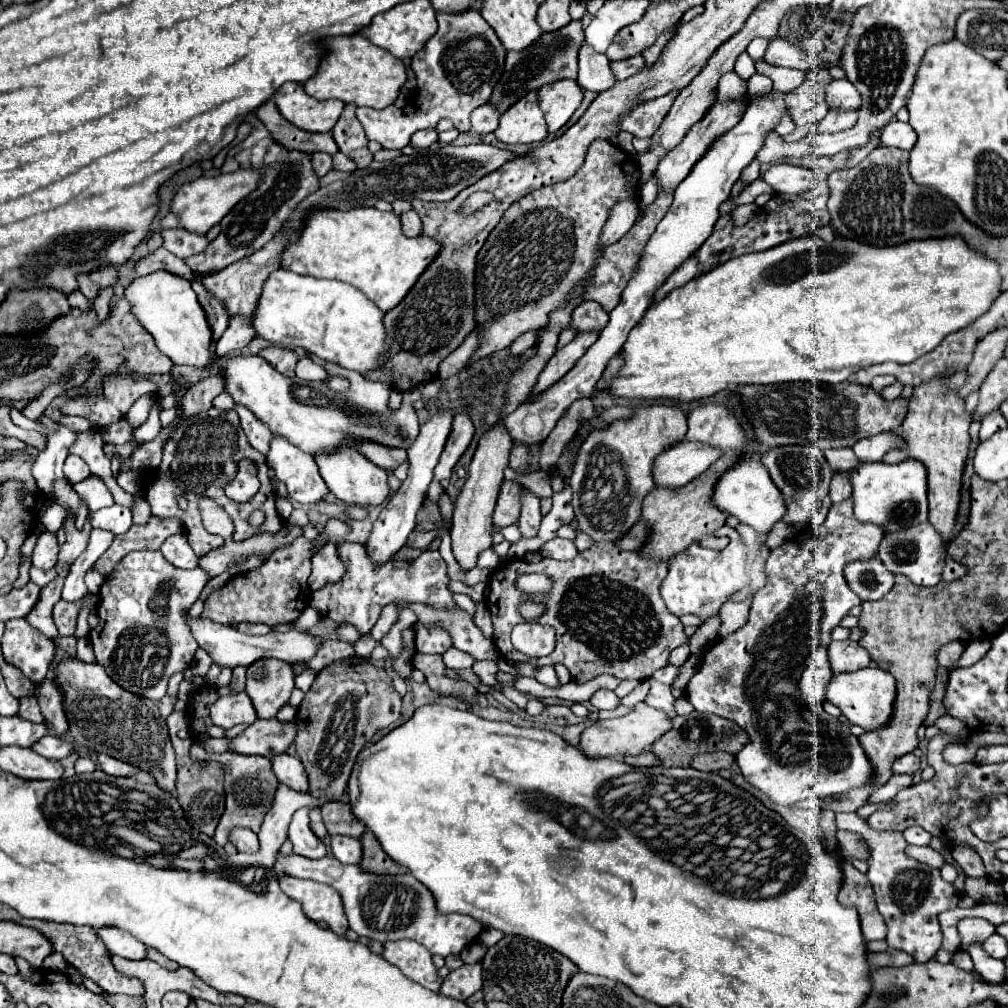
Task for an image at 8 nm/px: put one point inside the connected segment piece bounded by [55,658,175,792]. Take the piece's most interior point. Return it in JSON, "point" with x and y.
{"point":[102,716]}

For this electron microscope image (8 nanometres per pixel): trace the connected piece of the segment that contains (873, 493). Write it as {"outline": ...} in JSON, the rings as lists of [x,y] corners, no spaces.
{"outline":[[[907,458],[899,464],[859,464],[851,470],[855,518],[861,522],[875,522],[885,530],[897,530],[927,520],[927,470],[925,464]]]}

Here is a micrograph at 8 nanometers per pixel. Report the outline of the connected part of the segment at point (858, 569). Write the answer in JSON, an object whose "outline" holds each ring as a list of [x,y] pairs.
{"outline":[[[863,560],[857,564],[849,564],[845,568],[845,578],[849,588],[865,602],[865,600],[881,600],[891,588],[895,576],[885,572],[881,560]]]}

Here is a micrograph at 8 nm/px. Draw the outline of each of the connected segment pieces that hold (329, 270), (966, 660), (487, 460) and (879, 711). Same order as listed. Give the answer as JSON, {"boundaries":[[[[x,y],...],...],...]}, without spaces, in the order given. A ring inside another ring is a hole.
{"boundaries":[[[[353,208],[349,212],[325,210],[325,212],[313,212],[313,216],[309,216],[309,224],[305,224],[305,232],[301,232],[301,240],[297,240],[297,244],[291,244],[285,250],[283,268],[313,278],[347,282],[359,288],[383,312],[389,312],[409,294],[409,290],[417,284],[421,272],[425,272],[429,264],[439,256],[439,250],[441,244],[429,236],[407,238],[401,232],[401,220],[395,212],[379,212],[377,208]]],[[[977,640],[977,642],[971,642],[965,652],[961,654],[959,662],[957,662],[957,668],[969,668],[973,666],[975,662],[981,660],[981,656],[985,656],[989,650],[989,640]]],[[[497,422],[491,430],[487,430],[479,446],[475,450],[475,456],[469,466],[469,478],[455,500],[455,512],[453,512],[453,526],[451,526],[451,540],[453,540],[453,554],[461,566],[461,570],[471,570],[477,566],[477,558],[485,548],[491,548],[491,528],[493,528],[493,510],[497,504],[497,496],[503,484],[503,472],[509,466],[509,452],[513,448],[513,438],[503,428],[501,422]]],[[[863,668],[857,672],[849,672],[843,676],[833,676],[827,684],[827,700],[841,708],[843,716],[861,726],[865,732],[873,732],[877,728],[885,728],[893,714],[893,702],[897,696],[897,680],[891,672],[881,668]]]]}

